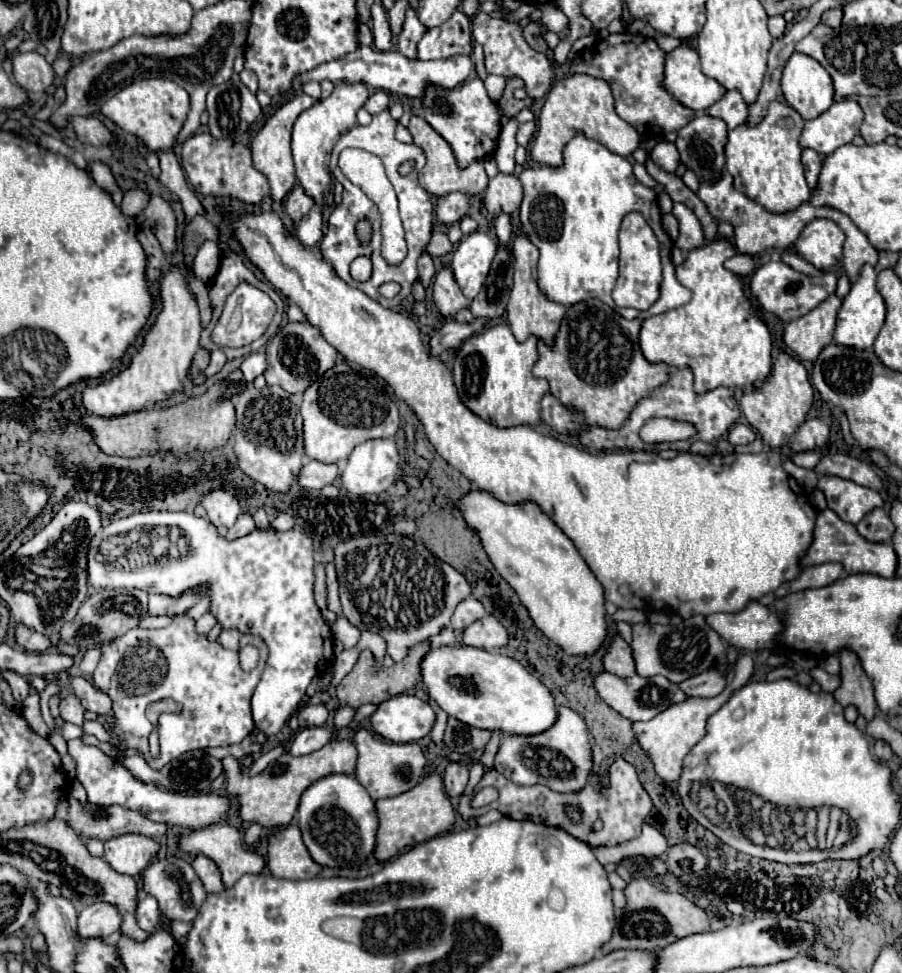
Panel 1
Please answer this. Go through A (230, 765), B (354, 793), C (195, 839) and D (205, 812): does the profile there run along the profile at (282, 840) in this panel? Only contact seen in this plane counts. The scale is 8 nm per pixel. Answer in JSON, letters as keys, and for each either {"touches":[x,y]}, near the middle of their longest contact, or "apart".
{"A":{"touches":[283,826]},"B":{"touches":[306,846]},"C":{"touches":[264,863]},"D":"apart"}

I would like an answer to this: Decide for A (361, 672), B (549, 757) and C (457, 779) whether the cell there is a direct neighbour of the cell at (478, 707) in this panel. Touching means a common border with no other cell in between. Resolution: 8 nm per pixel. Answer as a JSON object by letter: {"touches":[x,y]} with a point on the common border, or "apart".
{"A":{"touches":[420,666]},"B":{"touches":[539,733]},"C":"apart"}

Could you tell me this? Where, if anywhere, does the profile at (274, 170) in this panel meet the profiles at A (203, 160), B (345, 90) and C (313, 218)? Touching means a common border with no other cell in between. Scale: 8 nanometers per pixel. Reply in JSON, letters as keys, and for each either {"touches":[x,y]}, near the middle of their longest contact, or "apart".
{"A":{"touches":[257,169]},"B":{"touches":[290,141]},"C":"apart"}

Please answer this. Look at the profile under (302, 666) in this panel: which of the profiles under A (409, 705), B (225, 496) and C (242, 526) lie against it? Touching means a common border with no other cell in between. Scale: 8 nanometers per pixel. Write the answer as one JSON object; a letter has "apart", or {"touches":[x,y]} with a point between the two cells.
{"A":"apart","B":{"touches":[211,522]},"C":{"touches":[240,537]}}

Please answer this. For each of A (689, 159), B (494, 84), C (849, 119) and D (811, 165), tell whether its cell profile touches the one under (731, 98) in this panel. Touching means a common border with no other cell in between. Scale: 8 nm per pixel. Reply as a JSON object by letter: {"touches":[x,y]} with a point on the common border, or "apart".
{"A":{"touches":[718,118]},"B":"apart","C":"apart","D":"apart"}

